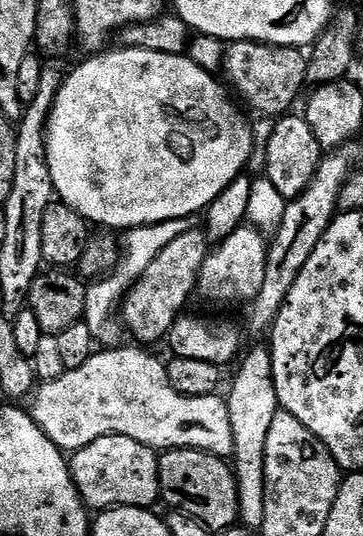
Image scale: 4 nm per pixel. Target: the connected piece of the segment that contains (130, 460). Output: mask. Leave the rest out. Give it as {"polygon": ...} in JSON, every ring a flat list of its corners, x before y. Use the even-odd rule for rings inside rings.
{"polygon":[[114,433,95,439,95,443,76,450,71,457,73,481,76,482,78,492,86,506,93,511,104,511,118,505,152,506,154,504,152,501,161,497,160,467,158,450,130,437,115,435]]}

